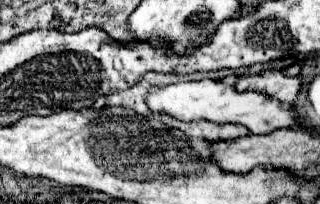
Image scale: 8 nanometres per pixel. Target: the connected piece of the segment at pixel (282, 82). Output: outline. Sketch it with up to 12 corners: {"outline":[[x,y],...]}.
{"outline":[[279,70],[239,76],[237,92],[263,92],[281,104],[287,92],[297,96],[301,78],[289,78]]}

